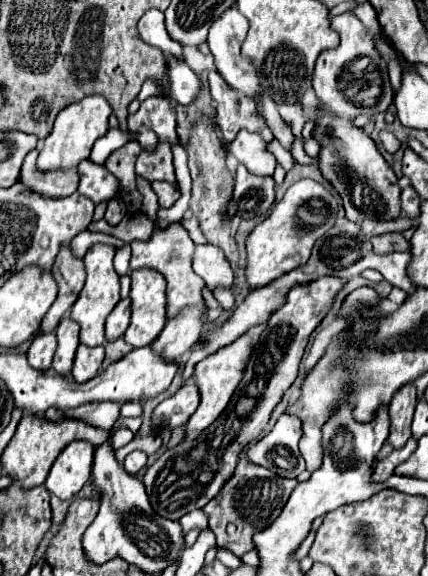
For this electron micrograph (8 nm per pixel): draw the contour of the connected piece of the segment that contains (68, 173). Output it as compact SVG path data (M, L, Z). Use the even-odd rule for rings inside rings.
M32 149L22 165L20 171L20 183L28 185L28 189L46 195L46 197L68 197L78 187L78 173L76 169L62 169L62 171L50 171L40 173L36 169L36 157L38 149Z

